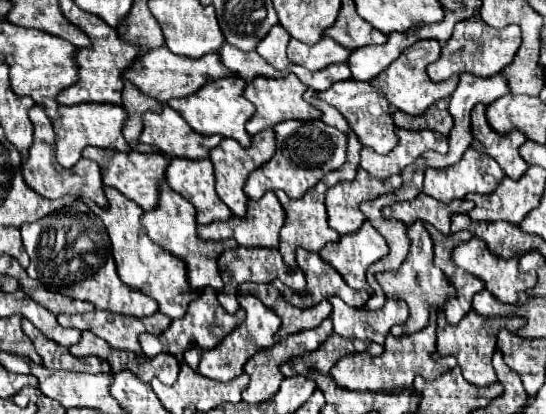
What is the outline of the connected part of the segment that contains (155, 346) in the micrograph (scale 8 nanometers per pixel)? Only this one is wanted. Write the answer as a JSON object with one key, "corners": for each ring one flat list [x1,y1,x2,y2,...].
{"corners":[[140,334,140,346,142,346,144,356,148,356,148,358,152,358,160,352,166,352,166,340,158,338,154,334]]}

